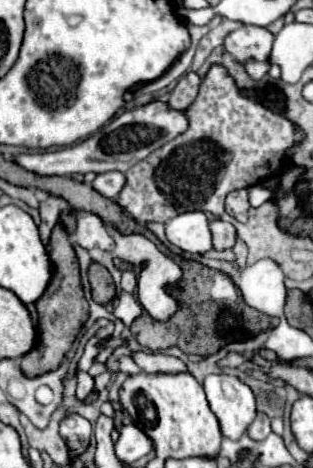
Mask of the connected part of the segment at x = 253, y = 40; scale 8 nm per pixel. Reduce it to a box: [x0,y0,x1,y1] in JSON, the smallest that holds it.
[223,25,275,65]

